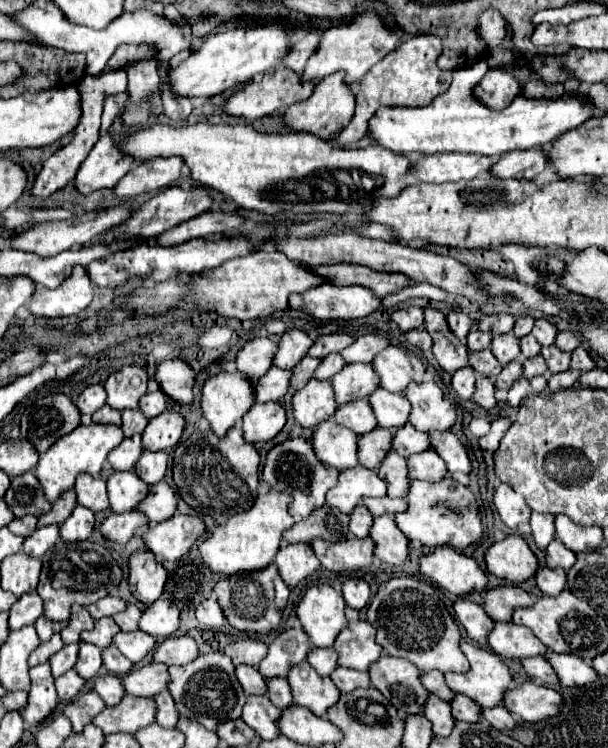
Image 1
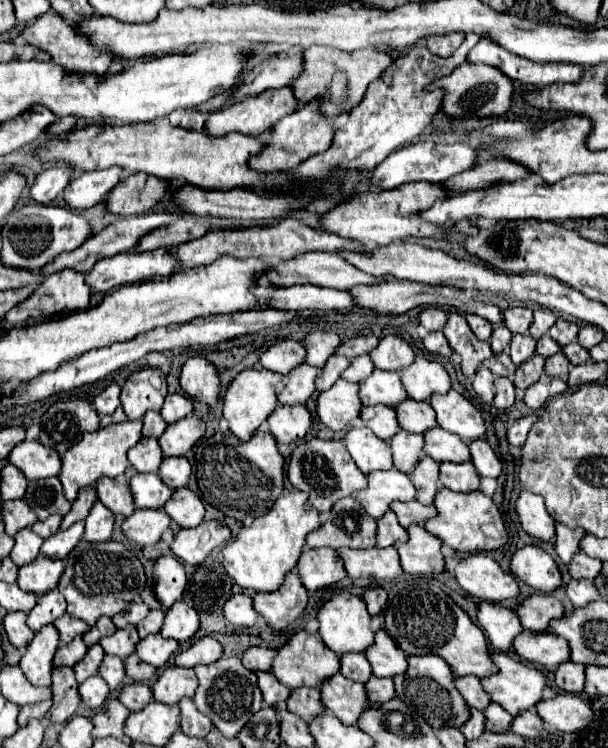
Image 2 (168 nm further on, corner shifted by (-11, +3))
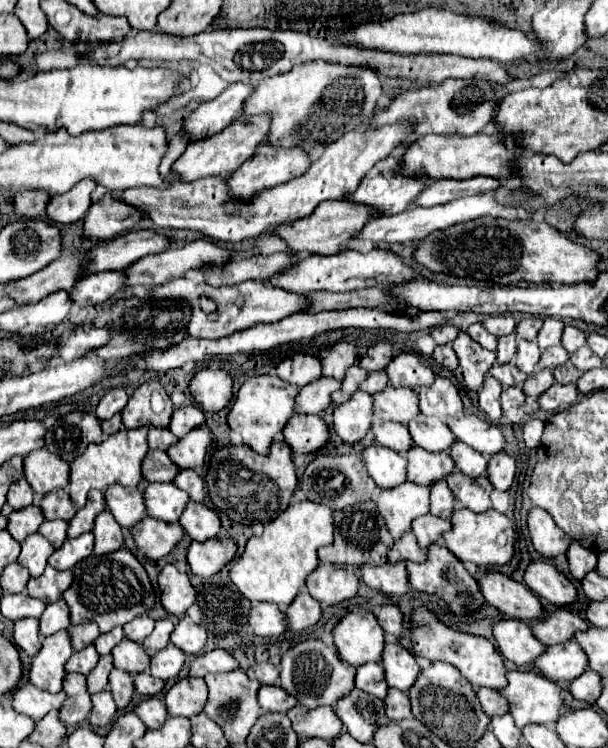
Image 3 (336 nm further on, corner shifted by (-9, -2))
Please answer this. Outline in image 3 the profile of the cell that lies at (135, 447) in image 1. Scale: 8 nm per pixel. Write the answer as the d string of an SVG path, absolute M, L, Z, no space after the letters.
M149 448L143 462L141 462L143 478L147 482L173 482L173 476L177 476L179 468L169 460L165 450Z

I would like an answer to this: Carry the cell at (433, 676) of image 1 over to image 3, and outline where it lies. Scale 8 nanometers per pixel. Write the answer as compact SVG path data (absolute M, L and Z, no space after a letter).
M477 688L477 698L481 702L481 708L487 716L495 716L495 714L501 714L501 712L507 712L507 704L505 704L505 698L497 692L497 690L491 690L491 688Z

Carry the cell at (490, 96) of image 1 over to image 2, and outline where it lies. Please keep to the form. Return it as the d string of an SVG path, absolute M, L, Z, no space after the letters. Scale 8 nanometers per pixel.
M461 63L459 67L455 67L451 71L451 75L441 77L439 81L435 81L431 89L443 89L443 103L441 103L441 111L447 111L447 115L455 115L455 117L501 117L509 111L511 107L511 95L513 95L513 83L509 77L505 77L501 71L497 71L495 67L483 65L483 63Z

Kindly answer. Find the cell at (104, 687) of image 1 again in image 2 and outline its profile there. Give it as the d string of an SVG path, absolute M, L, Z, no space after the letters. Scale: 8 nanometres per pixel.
M131 683L121 689L119 701L131 711L141 711L147 703L153 701L151 687L147 683Z

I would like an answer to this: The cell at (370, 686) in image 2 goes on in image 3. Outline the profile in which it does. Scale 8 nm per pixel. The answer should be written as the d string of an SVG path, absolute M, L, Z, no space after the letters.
M389 688L387 696L385 696L385 714L391 720L401 720L401 718L411 718L411 708L409 708L409 698L407 692Z

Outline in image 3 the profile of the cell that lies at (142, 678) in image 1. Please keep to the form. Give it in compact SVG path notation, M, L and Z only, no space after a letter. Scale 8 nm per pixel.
M181 678L165 694L163 702L169 716L193 716L199 714L207 700L207 688L203 678Z

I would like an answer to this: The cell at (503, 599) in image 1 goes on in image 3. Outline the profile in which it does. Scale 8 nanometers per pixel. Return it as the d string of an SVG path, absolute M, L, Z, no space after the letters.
M557 608L547 618L541 618L539 622L535 622L531 626L531 632L541 644L553 646L553 644L571 640L573 632L585 630L585 626L589 626L589 624L581 616L569 612L567 608Z

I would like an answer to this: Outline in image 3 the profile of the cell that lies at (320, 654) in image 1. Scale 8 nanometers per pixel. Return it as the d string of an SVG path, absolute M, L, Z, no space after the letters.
M361 664L355 674L355 686L377 698L385 698L385 692L389 688L379 664Z

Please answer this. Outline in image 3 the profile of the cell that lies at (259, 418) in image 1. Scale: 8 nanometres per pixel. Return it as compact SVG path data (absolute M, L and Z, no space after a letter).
M293 414L283 428L293 454L311 454L329 442L327 422L315 414Z

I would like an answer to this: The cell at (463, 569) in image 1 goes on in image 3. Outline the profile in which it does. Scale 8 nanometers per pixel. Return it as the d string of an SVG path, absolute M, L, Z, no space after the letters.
M489 568L483 572L477 584L485 602L495 606L503 616L521 620L537 620L541 616L543 606L539 598L527 586L515 582L507 574Z

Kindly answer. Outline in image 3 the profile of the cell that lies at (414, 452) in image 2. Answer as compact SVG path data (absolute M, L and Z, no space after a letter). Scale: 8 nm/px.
M411 446L407 452L407 480L429 486L435 480L453 472L455 464L447 452L429 452L421 446Z

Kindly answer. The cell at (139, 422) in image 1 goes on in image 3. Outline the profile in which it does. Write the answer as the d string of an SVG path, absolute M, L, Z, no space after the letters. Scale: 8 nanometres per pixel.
M149 426L149 446L151 446L151 448L167 450L173 442L177 442L177 436L173 436L173 432L169 432L167 428Z

